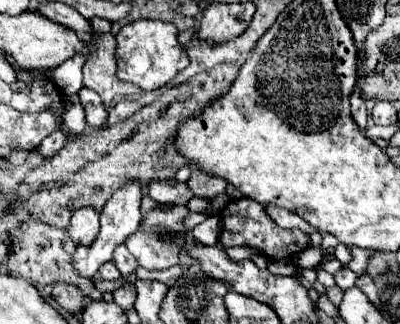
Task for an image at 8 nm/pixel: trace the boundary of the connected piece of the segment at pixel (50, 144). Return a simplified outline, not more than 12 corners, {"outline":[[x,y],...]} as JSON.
{"outline":[[54,131],[40,143],[38,153],[50,159],[64,147],[66,135]]}

